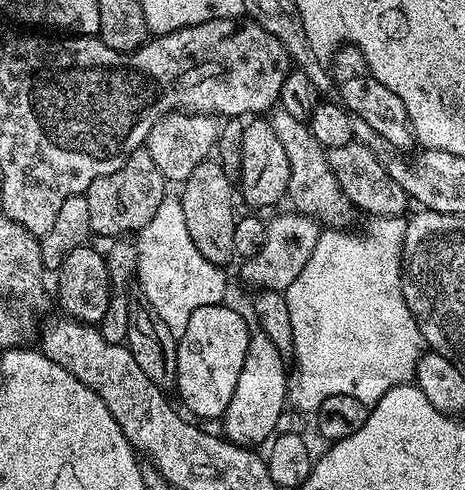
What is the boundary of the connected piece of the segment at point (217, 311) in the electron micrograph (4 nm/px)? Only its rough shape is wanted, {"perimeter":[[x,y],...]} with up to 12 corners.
{"perimeter":[[224,303],[190,313],[175,394],[223,419],[250,328]]}

